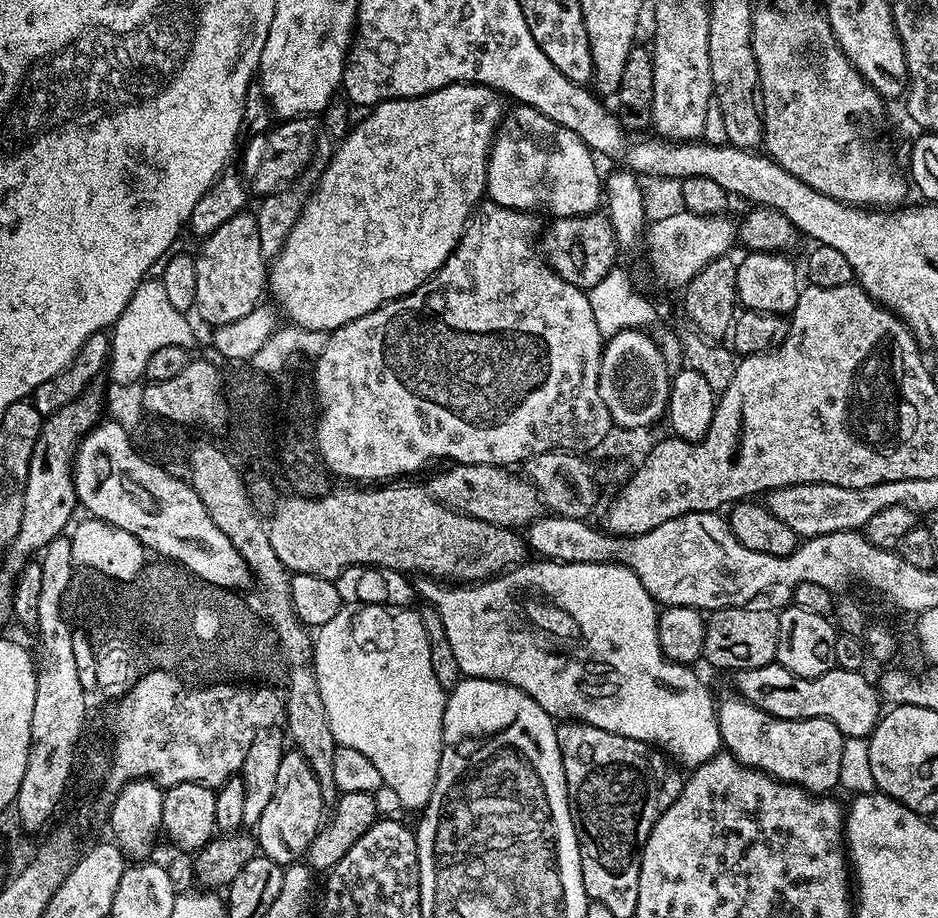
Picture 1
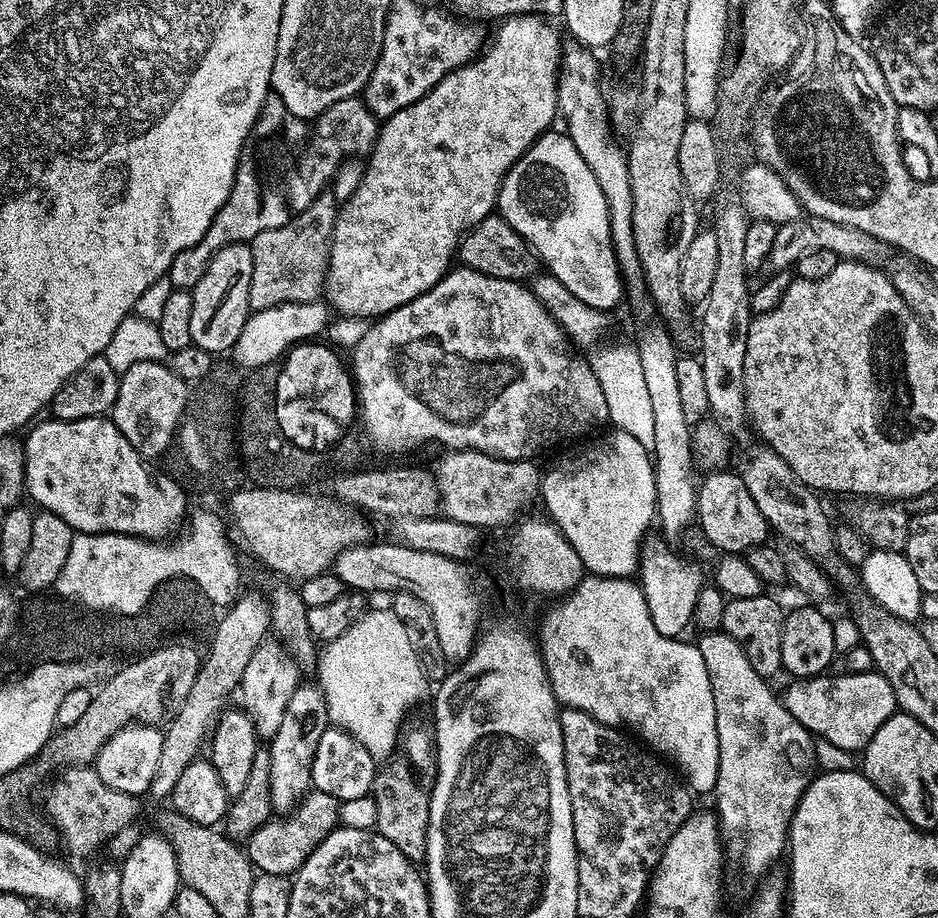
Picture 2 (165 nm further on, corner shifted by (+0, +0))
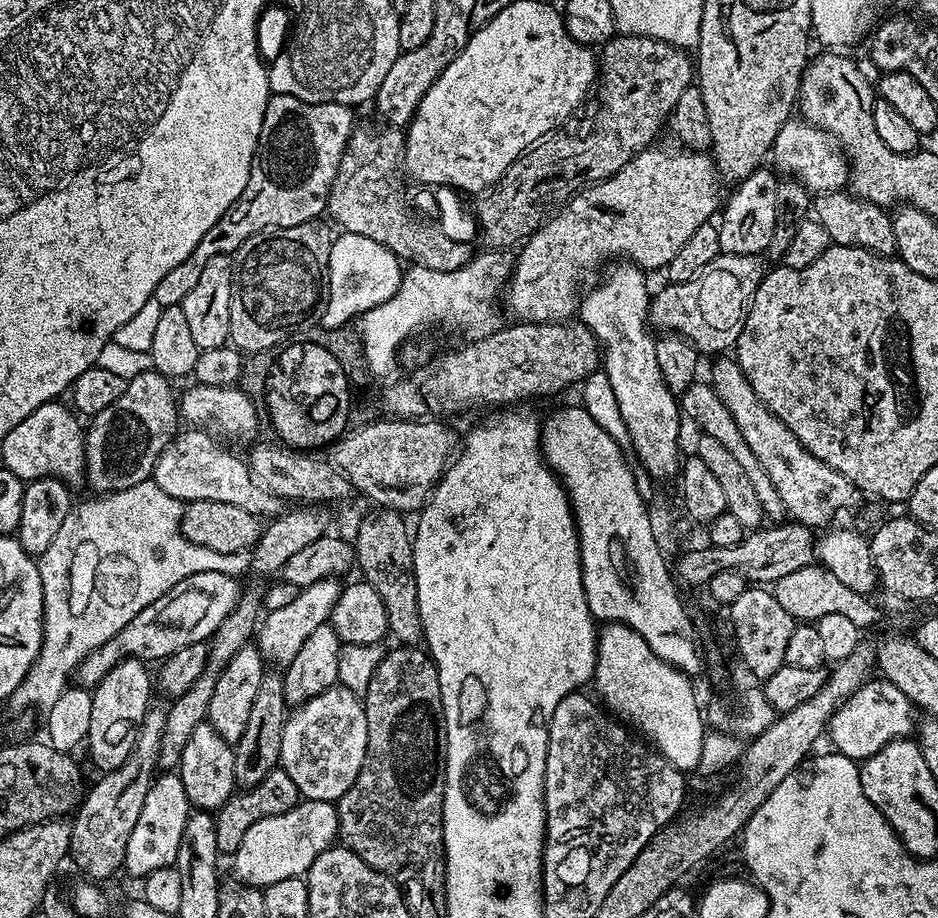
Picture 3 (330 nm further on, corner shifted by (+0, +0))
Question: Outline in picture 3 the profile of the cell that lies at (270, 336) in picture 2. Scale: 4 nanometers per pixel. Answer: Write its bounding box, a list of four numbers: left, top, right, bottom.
[320,231,402,331]

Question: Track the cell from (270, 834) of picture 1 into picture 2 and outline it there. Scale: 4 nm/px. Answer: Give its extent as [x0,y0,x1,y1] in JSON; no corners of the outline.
[267,682,329,813]

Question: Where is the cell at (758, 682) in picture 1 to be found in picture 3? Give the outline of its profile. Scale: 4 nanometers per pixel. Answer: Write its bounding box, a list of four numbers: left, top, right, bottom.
[827,678,918,762]

